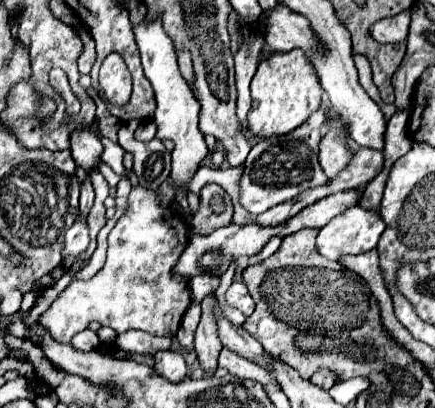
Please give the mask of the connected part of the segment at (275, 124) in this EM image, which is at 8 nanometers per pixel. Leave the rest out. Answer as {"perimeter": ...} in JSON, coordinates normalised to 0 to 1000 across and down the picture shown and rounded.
{"perimeter":[[[662,125],[662,130],[630,130],[621,145],[598,150],[593,174],[579,194],[579,267],[570,277],[570,311],[589,336],[630,336],[630,331],[662,331],[680,311],[690,311],[722,272],[740,257],[740,208],[731,203],[731,184],[694,125]]]}

